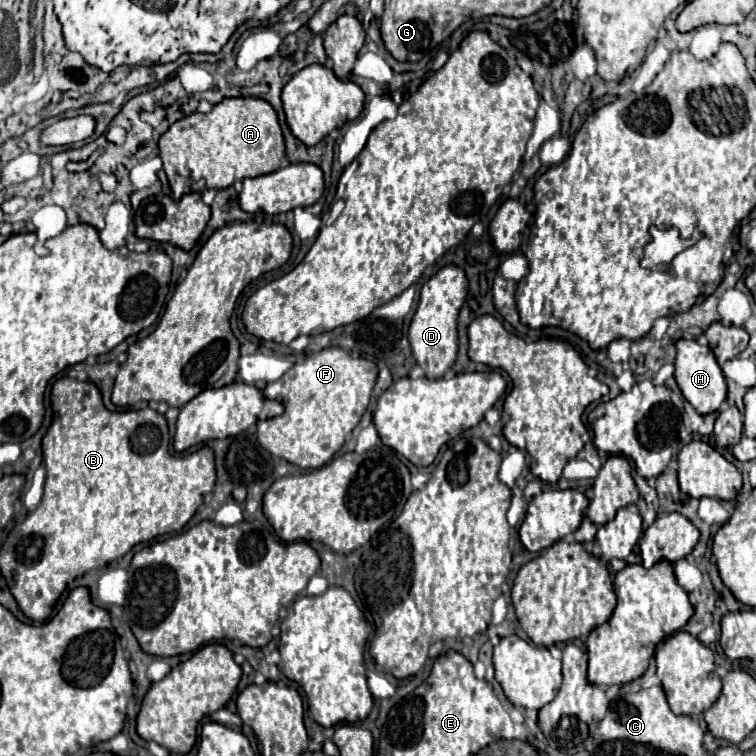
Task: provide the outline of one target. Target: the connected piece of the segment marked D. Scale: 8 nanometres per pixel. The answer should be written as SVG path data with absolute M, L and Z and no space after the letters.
M453 264L443 266L421 288L419 306L409 326L409 342L413 358L423 366L429 380L443 378L443 374L453 366L457 358L457 316L467 298L467 290L469 284L463 268Z

